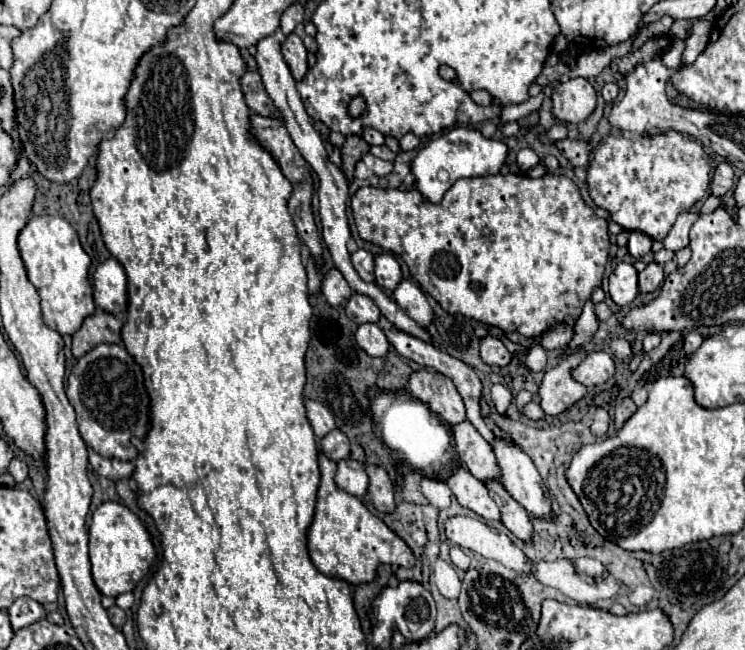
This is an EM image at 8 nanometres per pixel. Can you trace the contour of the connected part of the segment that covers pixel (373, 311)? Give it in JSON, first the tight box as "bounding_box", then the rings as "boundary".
{"bounding_box":[344,292,380,324],"boundary":[[[352,292],[352,296],[346,300],[344,310],[346,310],[346,316],[350,320],[354,320],[356,324],[378,322],[378,318],[380,318],[380,310],[374,304],[374,300],[364,294],[356,294],[356,292]]]}

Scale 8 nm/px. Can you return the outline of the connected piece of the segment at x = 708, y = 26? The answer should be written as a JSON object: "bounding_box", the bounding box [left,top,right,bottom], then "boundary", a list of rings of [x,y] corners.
{"bounding_box":[682,20,712,64],"boundary":[[[696,20],[690,28],[688,28],[688,38],[686,38],[686,50],[682,56],[682,64],[690,64],[694,62],[694,58],[698,58],[698,54],[706,48],[706,42],[710,38],[710,30],[712,30],[712,22],[708,20]]]}

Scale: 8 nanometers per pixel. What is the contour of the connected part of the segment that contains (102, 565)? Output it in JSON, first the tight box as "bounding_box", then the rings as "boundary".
{"bounding_box":[88,502,156,598],"boundary":[[[102,502],[102,506],[98,506],[92,514],[92,526],[88,534],[94,584],[104,596],[116,598],[124,592],[134,590],[134,586],[142,580],[142,576],[150,570],[150,566],[156,560],[156,548],[144,522],[128,506],[120,502]]]}

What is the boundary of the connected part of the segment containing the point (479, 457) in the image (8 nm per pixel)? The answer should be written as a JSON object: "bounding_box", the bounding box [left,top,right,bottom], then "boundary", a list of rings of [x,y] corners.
{"bounding_box":[452,420,498,482],"boundary":[[[468,420],[452,426],[452,438],[462,464],[472,472],[472,476],[482,482],[498,478],[498,466],[494,466],[494,452],[490,450],[490,444]]]}

